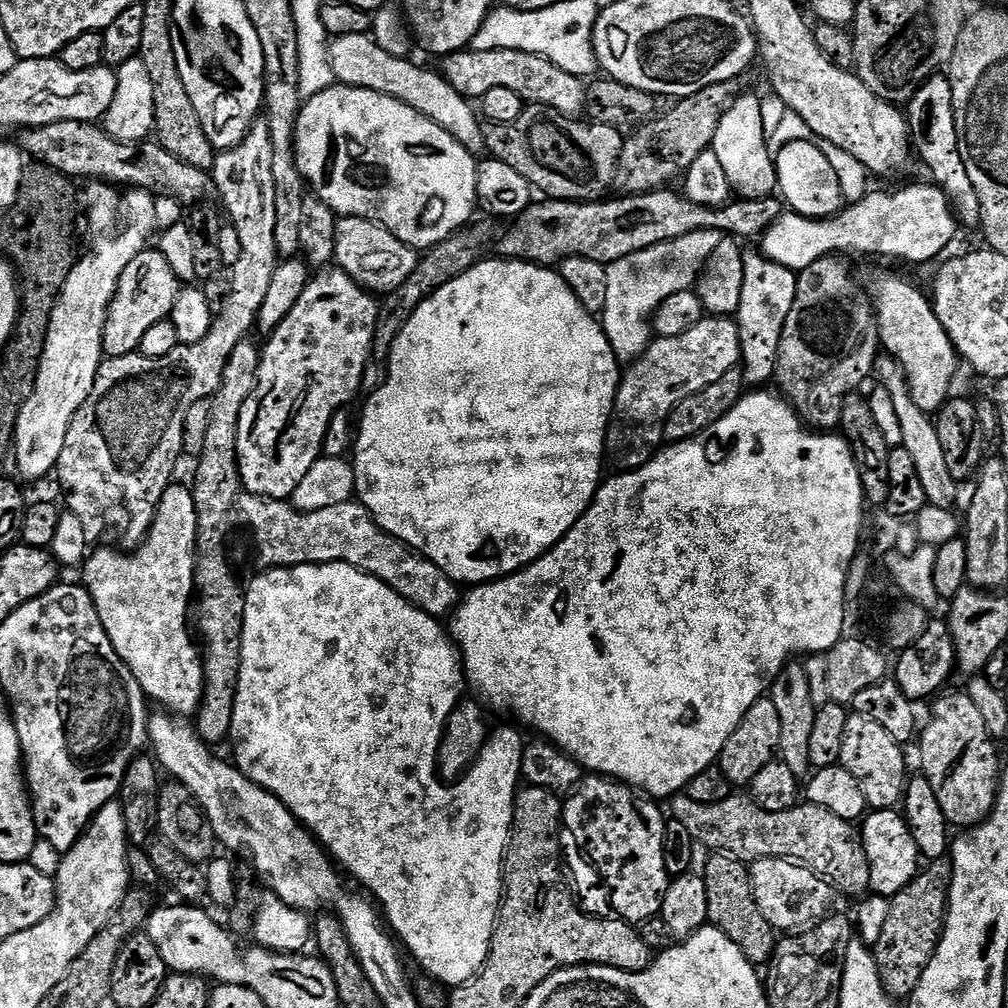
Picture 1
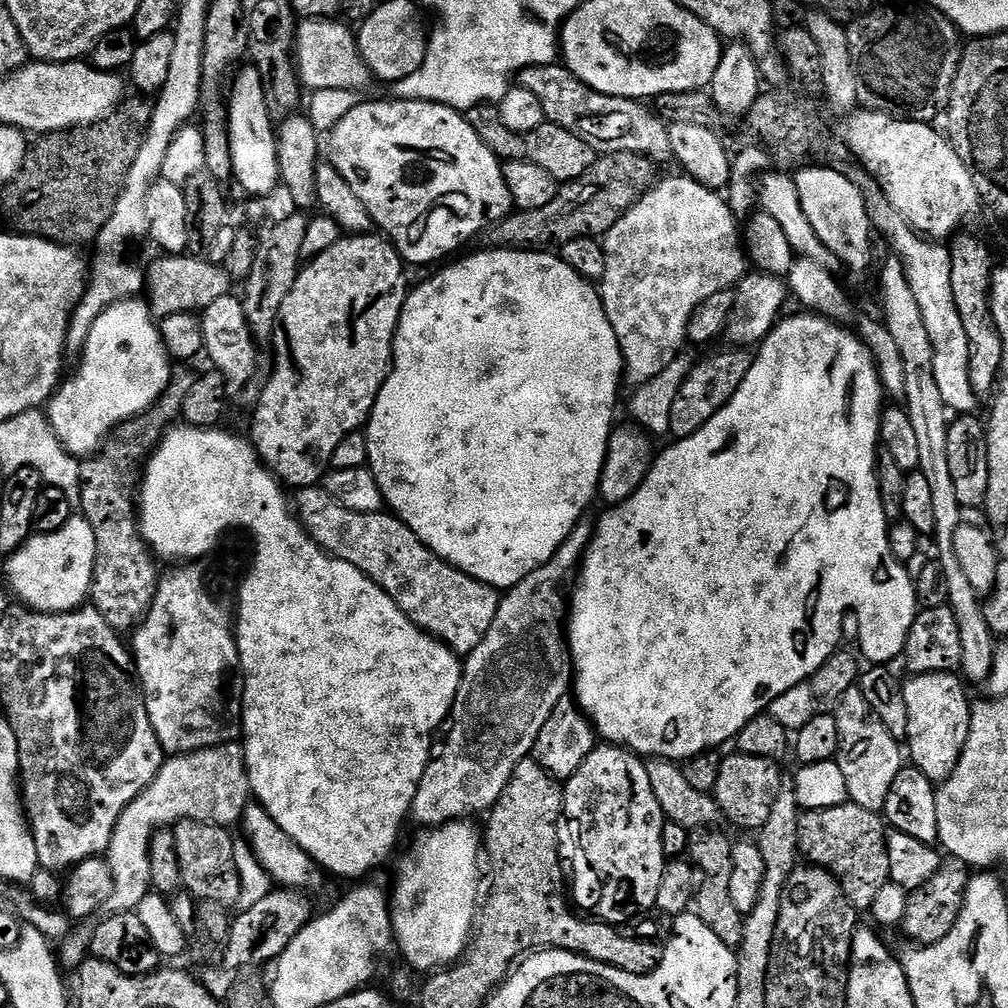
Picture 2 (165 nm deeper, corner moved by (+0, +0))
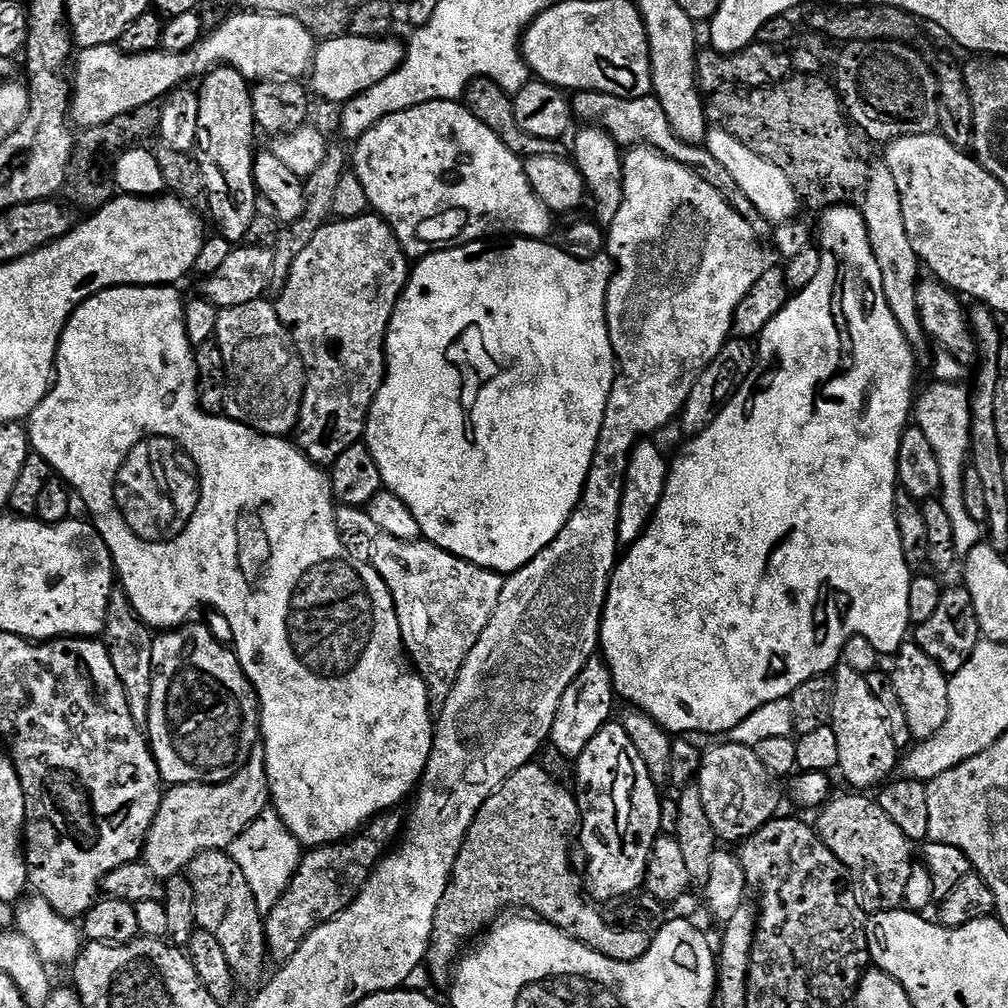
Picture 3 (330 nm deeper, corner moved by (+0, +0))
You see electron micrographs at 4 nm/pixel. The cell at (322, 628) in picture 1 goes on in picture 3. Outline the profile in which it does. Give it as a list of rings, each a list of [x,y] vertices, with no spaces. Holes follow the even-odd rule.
[[[129,286],[127,288],[108,288],[105,292],[100,292],[96,296],[90,297],[85,304],[80,304],[74,310],[74,314],[68,320],[66,330],[60,339],[58,354],[56,355],[56,370],[51,388],[49,388],[46,398],[33,410],[32,415],[26,421],[28,430],[28,443],[31,451],[37,456],[46,458],[53,473],[59,479],[67,482],[74,489],[75,495],[86,502],[88,515],[91,523],[96,525],[98,534],[106,542],[106,546],[112,555],[115,575],[122,583],[122,590],[130,598],[134,610],[139,614],[141,620],[153,630],[171,630],[181,627],[180,603],[185,600],[188,604],[213,604],[218,611],[224,615],[224,620],[228,623],[228,628],[232,631],[231,643],[240,658],[240,665],[243,666],[248,680],[256,687],[256,697],[260,700],[260,735],[262,737],[262,747],[264,750],[264,764],[268,767],[268,791],[270,793],[271,807],[280,815],[282,822],[294,834],[294,838],[299,840],[304,846],[319,846],[322,844],[335,844],[336,841],[345,839],[353,834],[359,833],[371,821],[372,817],[379,816],[397,807],[399,800],[404,800],[413,795],[414,789],[419,785],[422,775],[422,766],[428,763],[432,753],[432,737],[434,735],[434,707],[433,701],[428,694],[426,682],[416,671],[415,664],[408,657],[408,651],[404,648],[404,639],[400,633],[400,623],[398,614],[394,610],[394,602],[386,582],[374,569],[368,565],[367,560],[360,559],[343,540],[340,539],[340,531],[336,525],[337,501],[332,495],[332,482],[329,473],[319,464],[312,463],[291,439],[283,436],[263,436],[261,432],[255,432],[252,428],[247,428],[245,424],[240,424],[227,415],[211,416],[205,412],[198,403],[196,395],[196,358],[194,346],[188,341],[186,326],[184,325],[184,306],[185,301],[180,300],[176,293],[177,289],[172,286]]]

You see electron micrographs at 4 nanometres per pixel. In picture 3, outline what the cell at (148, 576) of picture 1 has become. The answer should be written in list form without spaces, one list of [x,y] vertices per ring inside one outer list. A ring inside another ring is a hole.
[[[188,624],[164,630],[154,639],[154,674],[152,675],[152,689],[150,690],[150,710],[148,711],[148,723],[146,735],[152,750],[152,757],[160,771],[161,781],[165,785],[177,784],[222,784],[224,781],[235,776],[236,772],[248,763],[250,754],[261,743],[260,735],[260,700],[256,697],[256,687],[250,683],[248,676],[240,665],[239,655],[227,643],[216,640],[216,636],[204,624]]]

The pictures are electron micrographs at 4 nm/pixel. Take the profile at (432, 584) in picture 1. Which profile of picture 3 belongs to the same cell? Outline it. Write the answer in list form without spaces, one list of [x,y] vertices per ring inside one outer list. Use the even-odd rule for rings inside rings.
[[[337,507],[336,525],[340,539],[360,559],[367,560],[382,582],[386,582],[408,657],[426,682],[429,697],[443,702],[454,690],[470,650],[482,638],[482,630],[486,630],[486,622],[490,622],[494,606],[498,606],[505,577],[458,558],[423,538],[399,540],[394,534],[386,534],[386,530],[378,530],[364,508]]]

